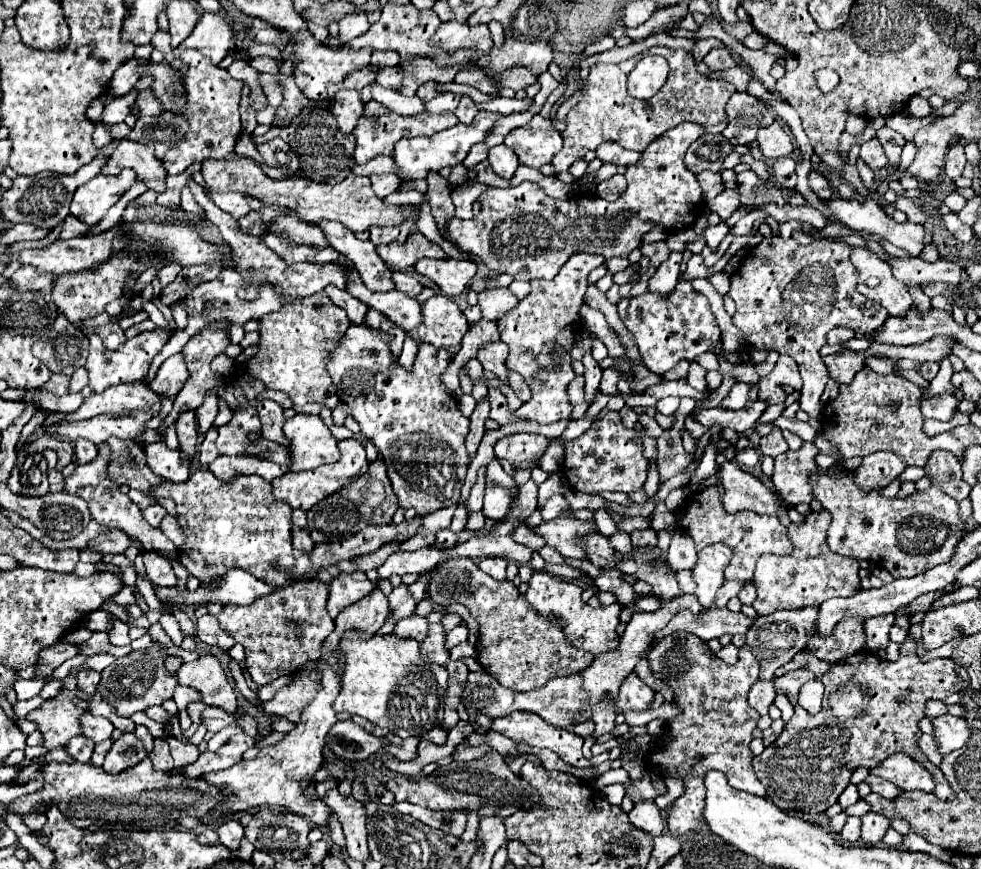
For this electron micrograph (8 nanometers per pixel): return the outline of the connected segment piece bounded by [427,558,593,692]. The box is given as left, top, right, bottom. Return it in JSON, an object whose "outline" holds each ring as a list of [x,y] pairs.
{"outline":[[[469,558],[447,560],[429,572],[427,596],[441,606],[455,602],[465,604],[471,616],[477,618],[481,636],[477,642],[477,660],[487,674],[501,686],[515,692],[529,692],[543,688],[551,678],[571,676],[593,662],[593,654],[569,644],[563,634],[563,624],[553,616],[541,616],[525,602],[525,596],[511,580],[493,580],[483,574]]]}

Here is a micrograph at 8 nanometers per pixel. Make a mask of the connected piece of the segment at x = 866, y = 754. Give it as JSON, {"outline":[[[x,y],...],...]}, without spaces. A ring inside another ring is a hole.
{"outline":[[[909,636],[901,644],[897,662],[881,660],[877,654],[863,650],[839,662],[831,662],[829,666],[831,668],[821,676],[825,696],[819,714],[809,714],[797,704],[801,686],[817,678],[811,670],[799,668],[775,680],[777,692],[789,696],[795,714],[785,724],[781,736],[755,756],[753,768],[759,782],[767,788],[767,796],[781,810],[825,812],[837,802],[855,768],[865,766],[871,770],[895,752],[905,752],[915,760],[925,762],[927,756],[917,742],[923,734],[919,720],[925,718],[927,702],[943,700],[953,692],[963,690],[957,664],[951,658],[923,662],[917,656],[917,642]],[[855,678],[863,678],[863,686],[859,686]]]}

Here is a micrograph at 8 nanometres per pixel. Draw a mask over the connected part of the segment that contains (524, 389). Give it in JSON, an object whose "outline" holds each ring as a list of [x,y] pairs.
{"outline":[[[509,372],[509,384],[511,384],[511,388],[515,390],[515,394],[517,394],[523,402],[527,402],[527,398],[531,398],[531,388],[527,386],[527,382],[525,382],[519,374]]]}

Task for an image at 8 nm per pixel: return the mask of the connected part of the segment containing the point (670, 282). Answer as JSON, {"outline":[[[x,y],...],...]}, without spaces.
{"outline":[[[671,252],[669,258],[661,262],[657,272],[649,278],[649,290],[669,294],[679,278],[679,264],[681,264],[681,252]]]}

